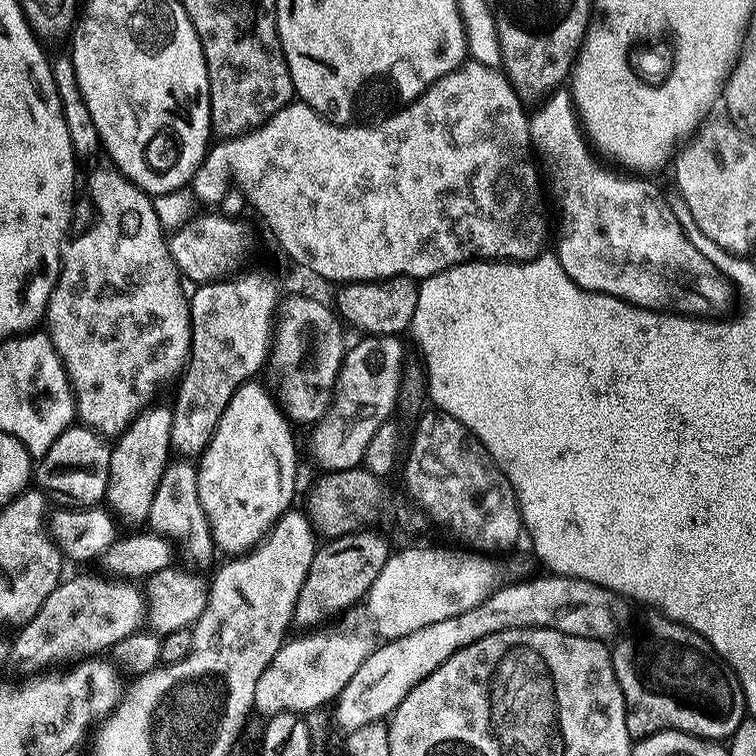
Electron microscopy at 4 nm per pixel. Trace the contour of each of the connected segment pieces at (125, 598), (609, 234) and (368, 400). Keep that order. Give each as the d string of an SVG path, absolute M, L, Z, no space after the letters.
M72 576L61 579L60 584L52 591L50 598L46 598L46 602L42 602L42 606L38 606L38 614L34 614L34 618L28 621L19 629L20 632L16 636L16 641L13 639L10 644L10 656L13 661L21 660L24 664L33 664L36 668L44 668L40 670L48 670L51 664L64 664L63 666L71 665L73 662L79 661L81 658L96 658L101 654L107 653L113 644L122 642L122 638L126 638L130 634L141 631L142 625L146 620L146 602L142 597L142 592L135 583L125 582L115 578L103 578L98 576Z
M564 90L553 91L552 95L547 97L539 105L540 110L531 115L528 121L528 129L530 130L530 138L535 155L544 156L544 168L542 164L542 172L546 177L546 188L550 193L550 200L556 203L556 208L560 211L560 241L554 248L554 254L559 258L562 270L566 270L566 274L570 277L579 288L583 288L586 292L601 292L602 294L610 294L617 296L623 300L629 300L632 304L637 304L639 308L650 308L654 312L666 312L669 314L679 314L681 316L689 316L691 318L724 318L728 311L732 308L732 292L734 296L734 285L715 263L703 251L696 249L697 241L693 239L684 228L680 225L678 217L672 213L670 205L664 201L664 196L651 184L648 178L628 178L632 180L619 180L616 176L611 176L608 172L603 172L598 165L592 161L593 153L590 151L586 138L582 133L576 111L572 106L571 95Z
M365 335L356 345L349 347L340 364L340 373L336 375L336 386L332 394L332 403L321 420L317 420L312 432L312 456L321 464L321 469L329 472L341 472L363 465L366 446L379 428L389 423L391 412L398 408L400 378L406 367L404 348L395 335Z

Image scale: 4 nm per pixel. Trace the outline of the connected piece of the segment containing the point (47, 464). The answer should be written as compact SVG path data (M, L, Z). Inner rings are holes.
M83 426L67 428L64 433L46 450L44 456L39 457L34 468L34 480L39 491L43 492L49 501L57 500L57 505L65 508L94 508L108 495L108 475L110 474L110 454L112 453L109 441L98 432Z

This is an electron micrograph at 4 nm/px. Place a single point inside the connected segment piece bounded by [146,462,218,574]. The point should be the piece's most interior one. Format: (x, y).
(175, 514)

